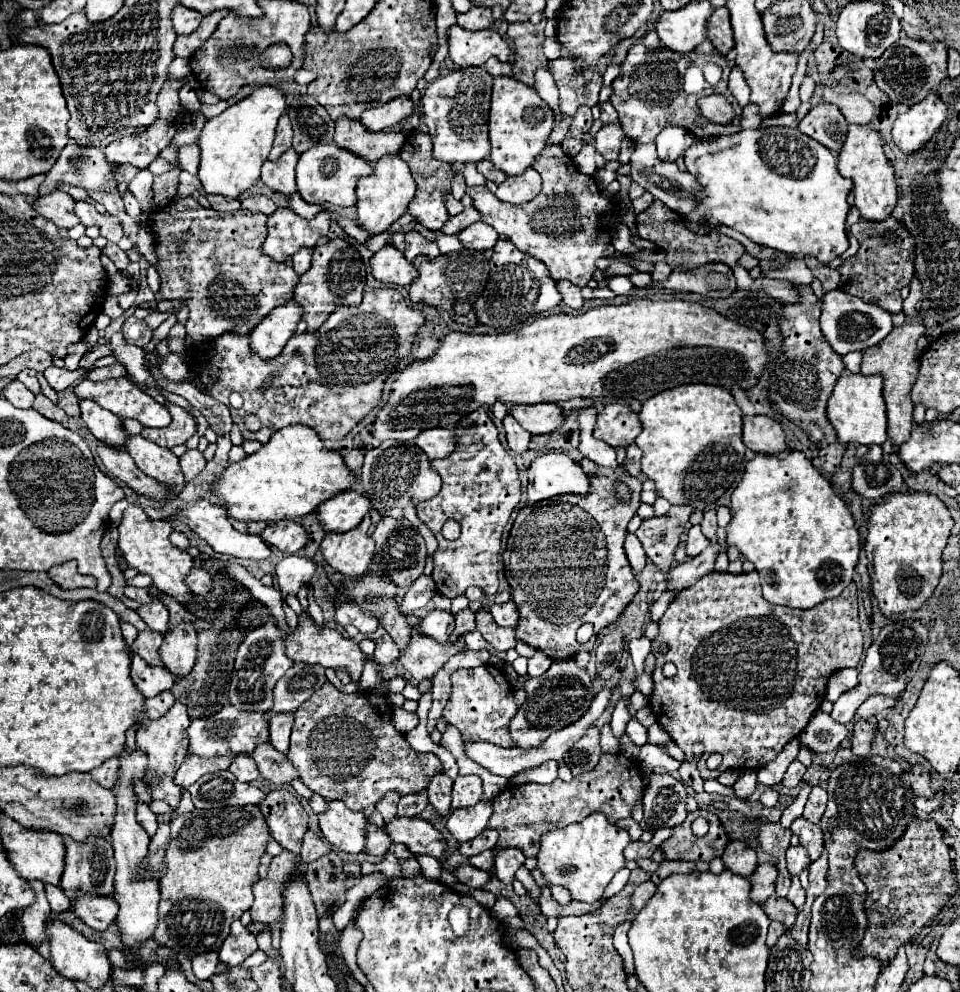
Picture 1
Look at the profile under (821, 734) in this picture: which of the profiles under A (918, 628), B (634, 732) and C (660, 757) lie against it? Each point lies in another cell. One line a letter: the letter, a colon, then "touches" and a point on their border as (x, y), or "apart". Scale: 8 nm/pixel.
A: touches (838, 722)
B: apart
C: apart

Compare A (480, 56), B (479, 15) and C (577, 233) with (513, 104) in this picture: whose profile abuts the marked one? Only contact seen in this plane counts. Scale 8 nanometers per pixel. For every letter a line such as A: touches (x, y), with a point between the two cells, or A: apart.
A: apart
B: apart
C: touches (538, 156)

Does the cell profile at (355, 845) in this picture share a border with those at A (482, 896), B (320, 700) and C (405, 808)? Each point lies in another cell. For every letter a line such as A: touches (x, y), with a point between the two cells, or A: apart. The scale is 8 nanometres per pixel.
A: apart
B: touches (347, 806)
C: apart

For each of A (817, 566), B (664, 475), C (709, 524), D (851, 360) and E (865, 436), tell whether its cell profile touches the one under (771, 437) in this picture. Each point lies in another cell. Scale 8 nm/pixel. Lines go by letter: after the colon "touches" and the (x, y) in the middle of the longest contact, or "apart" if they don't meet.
A: touches (771, 454)
B: touches (741, 433)
C: apart
D: apart
E: apart

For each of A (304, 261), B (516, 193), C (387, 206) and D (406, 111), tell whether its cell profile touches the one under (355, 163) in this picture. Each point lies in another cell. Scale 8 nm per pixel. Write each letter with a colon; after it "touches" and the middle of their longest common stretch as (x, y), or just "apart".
A: apart
B: apart
C: touches (358, 181)
D: apart

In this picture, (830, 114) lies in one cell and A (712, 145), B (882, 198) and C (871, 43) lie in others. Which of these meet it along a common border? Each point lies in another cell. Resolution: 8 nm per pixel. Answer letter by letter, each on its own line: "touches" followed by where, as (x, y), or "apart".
A: touches (813, 138)
B: touches (844, 137)
C: apart

